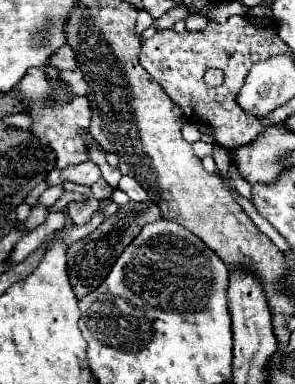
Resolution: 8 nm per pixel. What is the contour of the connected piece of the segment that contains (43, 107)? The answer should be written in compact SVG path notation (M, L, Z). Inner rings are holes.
M31 69L19 83L19 91L23 93L23 97L29 101L31 111L29 115L35 119L33 125L33 133L37 139L41 139L43 143L47 143L55 155L57 155L57 167L65 169L69 165L79 165L89 161L89 143L85 139L85 131L89 131L89 123L91 123L91 107L89 101L85 97L75 97L69 105L59 107L53 101L49 101L49 93L51 93L51 85L47 83L47 77L41 69Z

